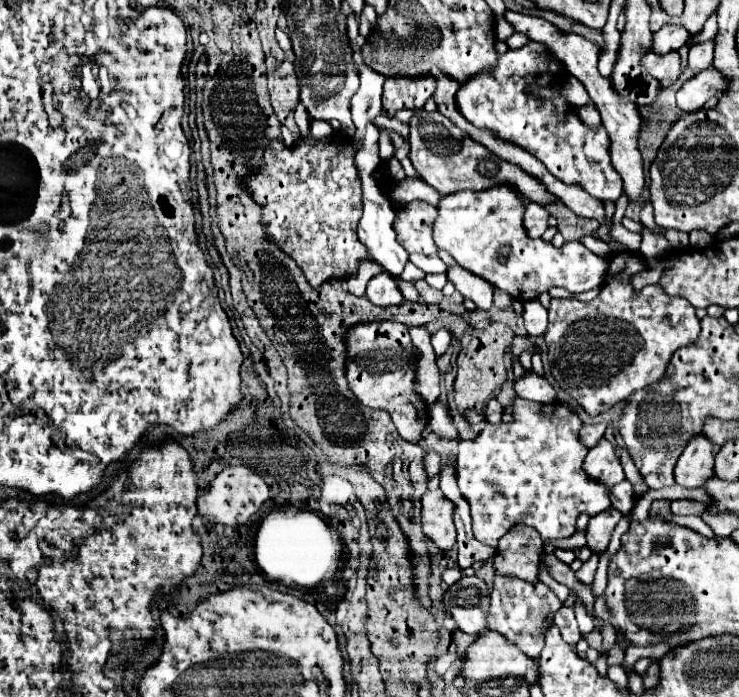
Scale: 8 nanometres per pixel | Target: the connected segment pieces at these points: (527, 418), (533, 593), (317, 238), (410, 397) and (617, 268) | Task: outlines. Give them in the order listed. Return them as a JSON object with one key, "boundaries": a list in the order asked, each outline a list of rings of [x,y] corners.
{"boundaries":[[[[516,399],[514,421],[490,425],[472,441],[460,441],[458,451],[458,489],[462,497],[470,503],[472,533],[474,537],[490,547],[496,547],[500,537],[506,535],[516,525],[534,527],[544,541],[568,539],[576,533],[576,519],[580,513],[598,513],[610,507],[608,489],[602,483],[594,483],[582,473],[582,461],[588,449],[578,441],[578,429],[582,421],[566,405],[542,405],[526,399]]],[[[496,575],[494,587],[490,593],[490,611],[488,611],[488,629],[498,631],[508,639],[508,643],[518,645],[518,649],[530,657],[538,659],[544,647],[544,633],[552,625],[552,617],[562,607],[556,593],[542,581],[522,581],[510,575]]],[[[334,131],[322,141],[306,135],[300,137],[292,147],[286,147],[280,139],[274,139],[266,147],[258,171],[242,177],[244,189],[262,207],[260,221],[266,231],[264,239],[276,243],[286,255],[290,255],[312,287],[318,287],[330,279],[352,277],[358,273],[358,265],[362,260],[374,260],[356,235],[356,227],[362,217],[362,189],[354,155],[356,147],[352,145],[352,139],[348,139],[342,131]]],[[[368,321],[368,323],[356,323],[352,325],[346,335],[344,335],[344,345],[346,345],[346,379],[348,379],[348,387],[350,391],[356,395],[356,399],[370,407],[370,409],[384,409],[390,413],[398,433],[402,435],[402,439],[410,441],[410,443],[418,443],[424,425],[428,423],[428,415],[426,415],[426,407],[424,401],[414,393],[412,385],[414,385],[414,375],[416,375],[416,367],[414,367],[414,359],[416,359],[416,347],[412,345],[408,327],[398,323],[398,321]]],[[[626,251],[626,253],[622,253],[622,255],[612,255],[610,257],[610,265],[612,265],[612,269],[610,269],[610,273],[606,275],[606,283],[602,285],[602,291],[600,291],[600,295],[594,299],[594,301],[590,301],[590,303],[582,303],[582,301],[578,301],[578,299],[552,299],[550,301],[550,307],[548,307],[548,329],[546,329],[546,333],[544,333],[544,339],[546,339],[546,345],[548,345],[548,361],[550,361],[550,373],[552,373],[552,377],[560,383],[560,387],[590,415],[590,417],[596,417],[596,415],[600,415],[600,413],[604,413],[604,411],[608,411],[612,405],[616,405],[618,401],[624,401],[628,395],[632,395],[634,391],[638,391],[638,389],[642,389],[642,387],[646,387],[646,385],[650,385],[650,383],[656,383],[658,379],[662,379],[662,375],[664,375],[664,371],[666,371],[666,365],[668,365],[668,361],[670,361],[670,355],[678,349],[678,347],[684,347],[684,345],[690,345],[690,343],[694,343],[694,339],[698,337],[698,333],[700,333],[700,321],[698,321],[698,317],[694,315],[694,307],[690,305],[690,303],[686,303],[686,299],[678,299],[678,297],[670,297],[670,295],[666,295],[666,291],[662,291],[658,285],[646,285],[642,291],[634,291],[632,289],[632,285],[630,285],[630,277],[634,275],[634,273],[638,273],[638,271],[642,271],[644,269],[644,263],[642,263],[642,259],[636,255],[636,253],[630,253],[630,251]]]]}

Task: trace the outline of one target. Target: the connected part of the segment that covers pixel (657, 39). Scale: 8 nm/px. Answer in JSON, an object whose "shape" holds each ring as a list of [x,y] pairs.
{"shape":[[[666,25],[666,27],[662,27],[662,31],[654,33],[654,53],[666,55],[670,51],[678,51],[686,43],[688,37],[690,35],[686,35],[686,31],[682,31],[682,27]]]}

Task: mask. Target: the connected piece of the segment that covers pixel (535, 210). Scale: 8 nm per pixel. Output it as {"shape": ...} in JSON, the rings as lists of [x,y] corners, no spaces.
{"shape":[[[528,203],[524,213],[524,229],[526,229],[526,233],[532,239],[540,237],[548,229],[548,217],[550,217],[550,213],[544,207],[536,203]]]}

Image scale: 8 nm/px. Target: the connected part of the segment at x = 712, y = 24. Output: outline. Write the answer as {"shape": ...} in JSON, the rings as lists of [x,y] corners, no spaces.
{"shape":[[[712,15],[712,17],[706,21],[706,27],[704,27],[704,31],[702,31],[702,33],[698,33],[696,37],[688,39],[688,47],[696,45],[696,43],[702,43],[702,41],[710,41],[710,39],[714,39],[716,31],[718,31],[718,27],[716,27],[716,15]]]}

